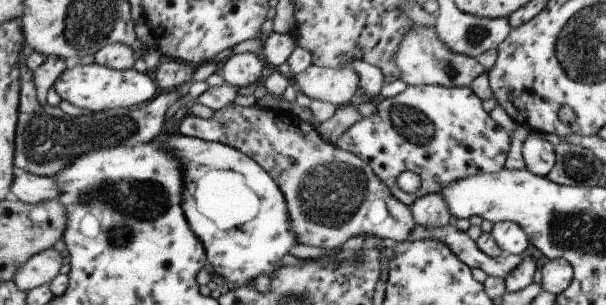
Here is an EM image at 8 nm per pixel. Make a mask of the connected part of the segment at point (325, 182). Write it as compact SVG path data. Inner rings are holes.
M228 104L214 112L210 119L201 119L192 114L184 117L176 125L174 131L191 138L200 138L207 142L220 142L230 146L240 153L251 157L262 169L269 173L269 176L277 183L278 189L286 202L289 222L297 243L302 245L312 245L314 247L324 247L324 249L334 249L354 236L362 234L371 234L380 239L393 239L395 242L423 240L430 238L438 240L469 268L476 267L481 269L488 276L504 279L521 262L518 254L504 253L498 257L491 258L478 249L471 237L465 231L459 231L453 225L448 223L440 227L429 228L417 224L412 217L409 206L396 199L383 181L380 181L369 165L361 158L350 152L341 150L336 145L320 138L315 128L308 122L304 122L291 111L280 109L261 109L252 104L248 107L240 107ZM284 155L292 161L290 167L281 169L276 164L276 157Z

